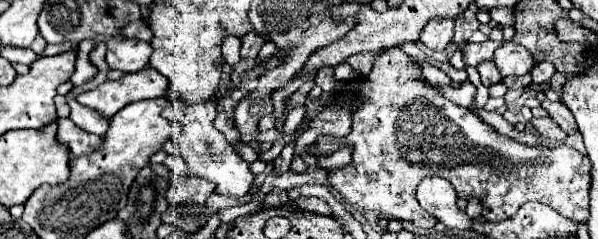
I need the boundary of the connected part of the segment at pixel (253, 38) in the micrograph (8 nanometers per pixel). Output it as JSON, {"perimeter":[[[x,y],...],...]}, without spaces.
{"perimeter":[[[252,30],[252,32],[248,32],[248,34],[242,38],[242,50],[240,50],[240,54],[242,54],[244,58],[256,58],[258,52],[260,52],[260,48],[264,46],[264,42],[266,42],[266,38],[264,38],[264,36],[260,38],[260,34]]]}

